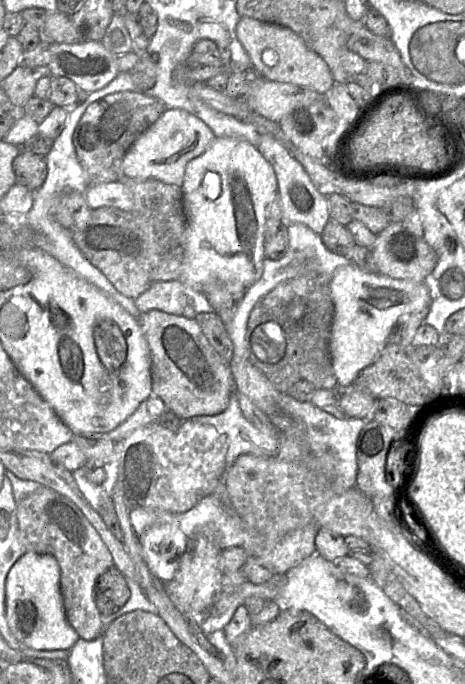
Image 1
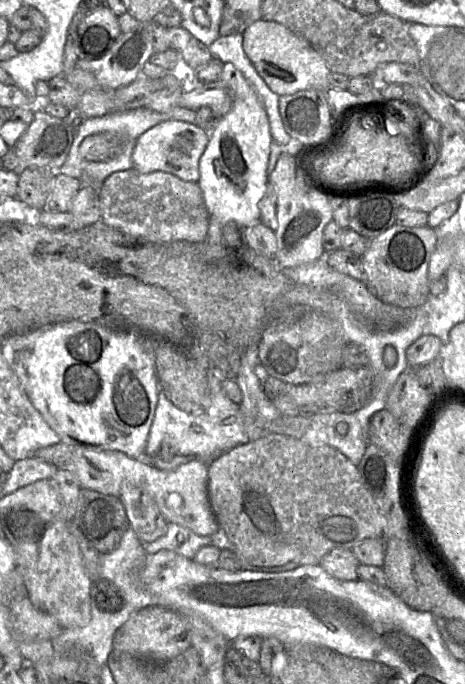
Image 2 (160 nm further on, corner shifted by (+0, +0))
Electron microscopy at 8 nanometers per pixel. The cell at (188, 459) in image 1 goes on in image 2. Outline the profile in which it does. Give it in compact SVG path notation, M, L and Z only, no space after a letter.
M124 483L119 497L125 507L130 527L141 543L153 542L165 534L169 523L145 490Z

